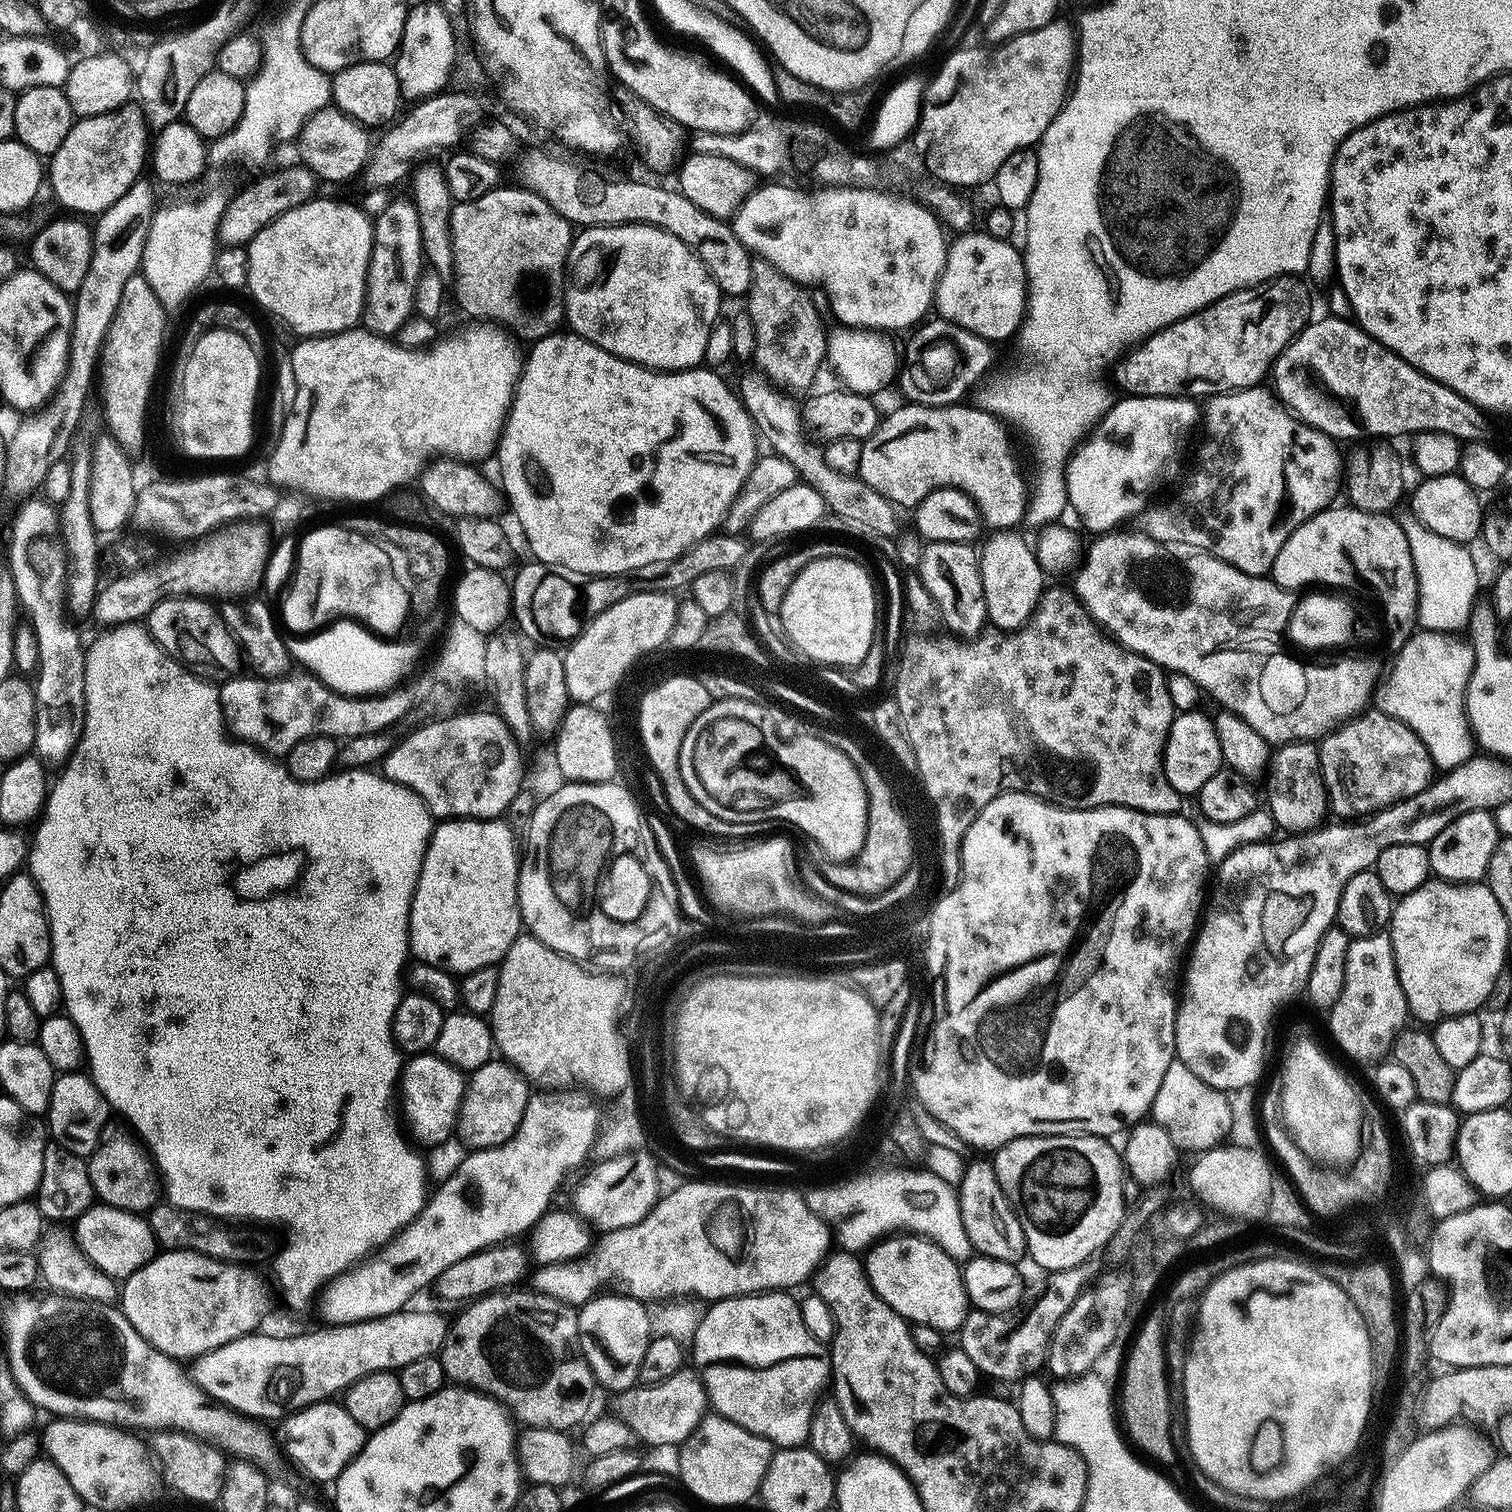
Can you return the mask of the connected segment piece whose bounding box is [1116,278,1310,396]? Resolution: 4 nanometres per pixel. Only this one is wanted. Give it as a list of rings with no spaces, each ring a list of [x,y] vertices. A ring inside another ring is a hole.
[[[1281,278],[1258,284],[1254,288],[1243,288],[1166,326],[1135,345],[1123,357],[1124,365],[1116,372],[1117,382],[1129,396],[1180,396],[1191,380],[1209,380],[1212,384],[1221,384],[1224,390],[1257,387],[1263,381],[1260,379],[1269,375],[1276,357],[1309,323],[1308,288],[1302,281],[1300,278]]]

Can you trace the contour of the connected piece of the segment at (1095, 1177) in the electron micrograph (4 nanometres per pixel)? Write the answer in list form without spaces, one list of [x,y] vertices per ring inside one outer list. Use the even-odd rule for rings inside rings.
[[[1075,1134],[1076,1136],[1019,1136],[1001,1148],[995,1149],[994,1163],[998,1182],[1015,1207],[1020,1225],[1024,1227],[1027,1255],[1038,1267],[1048,1272],[1078,1266],[1084,1260],[1097,1255],[1125,1223],[1126,1205],[1122,1194],[1122,1182],[1126,1169],[1115,1143],[1102,1136]]]

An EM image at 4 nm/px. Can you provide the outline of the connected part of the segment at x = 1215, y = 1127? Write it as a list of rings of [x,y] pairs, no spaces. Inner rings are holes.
[[[1175,1060],[1162,1078],[1150,1114],[1155,1123],[1167,1130],[1172,1143],[1178,1148],[1183,1148],[1183,1146],[1202,1144],[1207,1138],[1209,1141],[1217,1134],[1231,1131],[1234,1111],[1232,1112],[1228,1099],[1225,1093],[1202,1082],[1189,1067]]]

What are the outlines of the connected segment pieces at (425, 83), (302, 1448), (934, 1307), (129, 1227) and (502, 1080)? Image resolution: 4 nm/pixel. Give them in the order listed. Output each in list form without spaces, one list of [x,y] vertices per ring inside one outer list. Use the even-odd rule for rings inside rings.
[[[439,3],[418,4],[409,9],[400,48],[394,58],[393,68],[398,78],[401,95],[413,100],[427,99],[443,91],[452,76],[456,62],[457,33]]]
[[[331,1399],[319,1404],[308,1404],[295,1409],[284,1424],[284,1436],[288,1439],[288,1456],[312,1480],[335,1481],[337,1476],[362,1450],[366,1433],[345,1410],[343,1403]]]
[[[892,1234],[872,1245],[866,1252],[868,1281],[882,1299],[889,1304],[902,1319],[913,1325],[925,1324],[941,1334],[955,1333],[964,1325],[970,1311],[968,1295],[964,1289],[964,1273],[961,1265],[946,1254],[934,1241],[919,1234]]]
[[[93,1203],[74,1221],[74,1239],[80,1253],[98,1270],[123,1282],[157,1255],[158,1245],[143,1215],[118,1210],[109,1204]]]
[[[503,1058],[489,1060],[467,1077],[464,1102],[455,1126],[465,1149],[493,1148],[514,1135],[522,1122],[522,1114],[526,1114],[526,1102],[530,1095],[528,1084],[529,1077]]]

